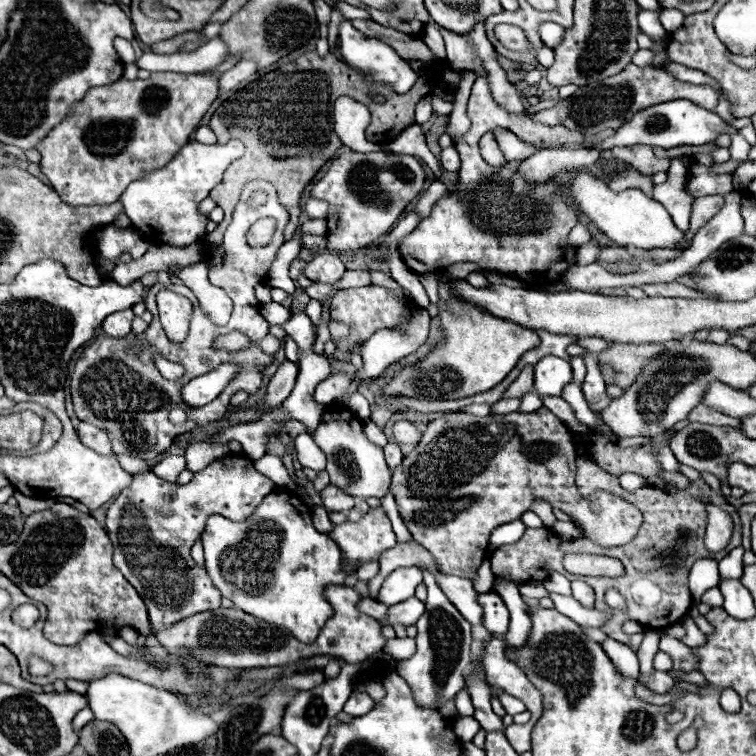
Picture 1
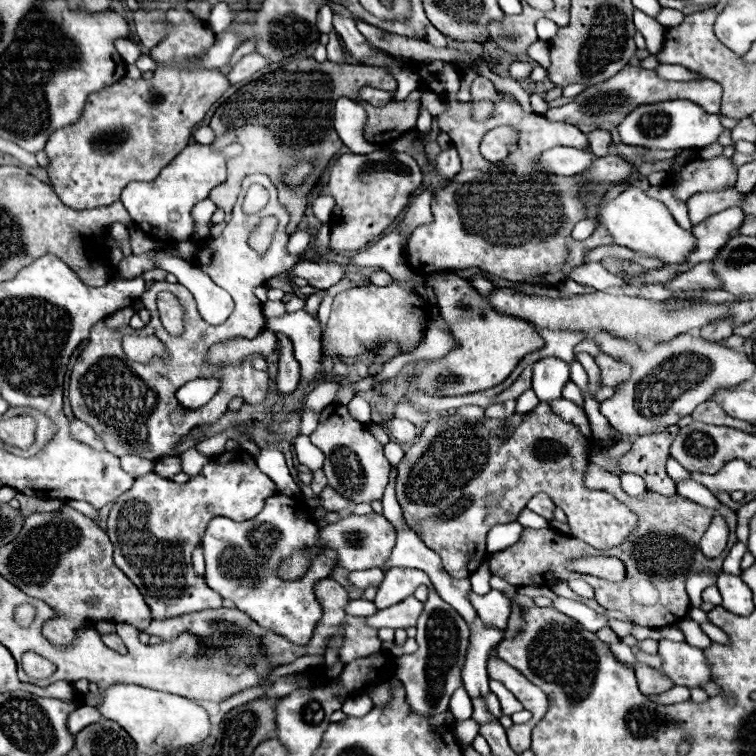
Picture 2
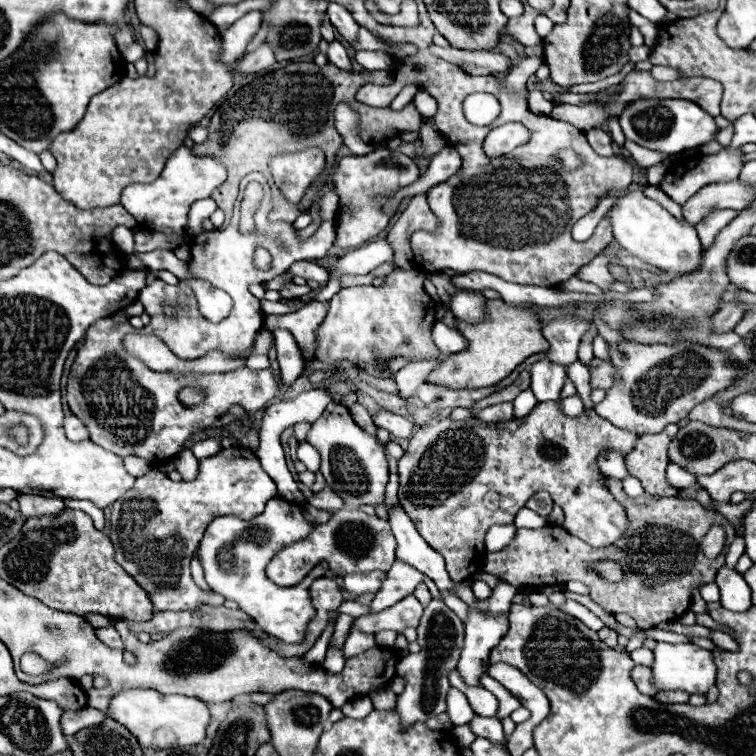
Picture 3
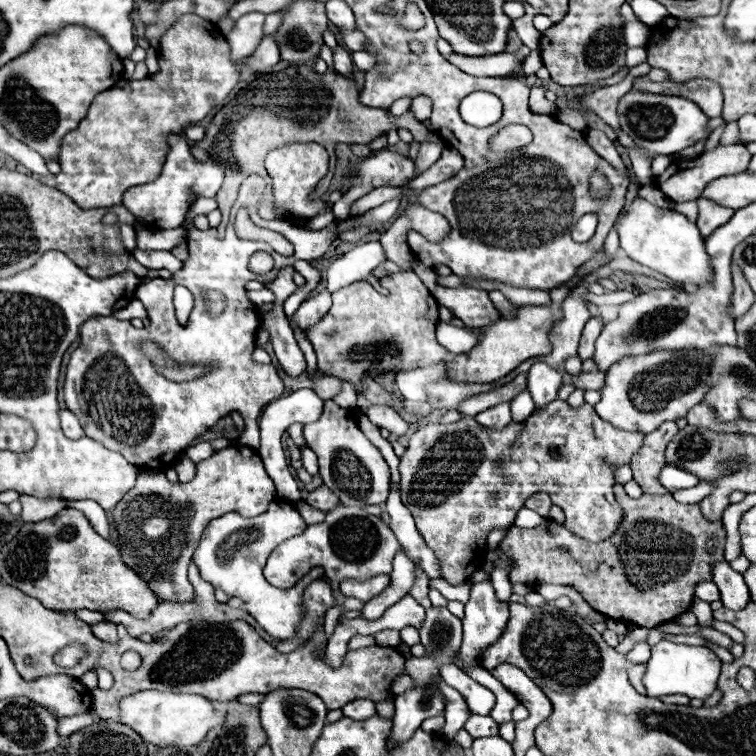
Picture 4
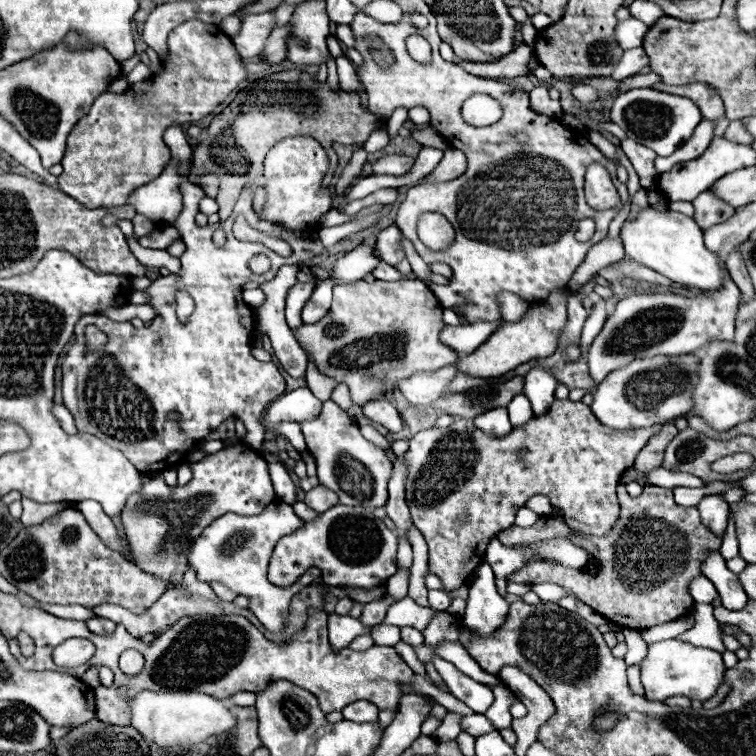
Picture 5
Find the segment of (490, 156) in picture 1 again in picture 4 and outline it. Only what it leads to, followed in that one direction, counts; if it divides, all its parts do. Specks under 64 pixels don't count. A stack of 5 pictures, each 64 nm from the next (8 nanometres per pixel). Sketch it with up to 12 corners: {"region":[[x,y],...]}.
{"region":[[506,126],[490,140],[492,151],[508,151],[532,141],[524,126]]}

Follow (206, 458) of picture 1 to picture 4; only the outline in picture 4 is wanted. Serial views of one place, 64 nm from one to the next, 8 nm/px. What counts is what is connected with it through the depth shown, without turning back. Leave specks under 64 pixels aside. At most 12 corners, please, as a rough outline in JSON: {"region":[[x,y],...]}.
{"region":[[182,456],[174,468],[180,482],[190,482],[196,474],[196,464]]}

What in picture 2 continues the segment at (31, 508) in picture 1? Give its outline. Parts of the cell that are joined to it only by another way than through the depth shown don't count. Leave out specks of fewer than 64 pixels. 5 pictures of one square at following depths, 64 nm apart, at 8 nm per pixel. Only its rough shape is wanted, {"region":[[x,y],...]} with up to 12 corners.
{"region":[[16,494],[24,516],[36,512],[56,512],[62,500],[44,500]]}

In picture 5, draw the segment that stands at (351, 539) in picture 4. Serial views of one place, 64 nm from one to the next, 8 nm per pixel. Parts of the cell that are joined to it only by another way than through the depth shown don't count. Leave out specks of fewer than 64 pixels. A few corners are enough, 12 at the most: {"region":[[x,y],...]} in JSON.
{"region":[[336,504],[276,544],[268,580],[318,568],[370,590],[396,574],[398,538]]}

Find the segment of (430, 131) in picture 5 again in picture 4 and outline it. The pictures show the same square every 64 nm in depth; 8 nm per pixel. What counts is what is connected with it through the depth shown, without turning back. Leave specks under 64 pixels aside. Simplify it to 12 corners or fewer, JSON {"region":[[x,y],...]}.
{"region":[[304,66],[256,78],[192,146],[224,170],[222,227],[250,174],[288,142],[340,142],[430,130],[360,104],[354,80]]}

